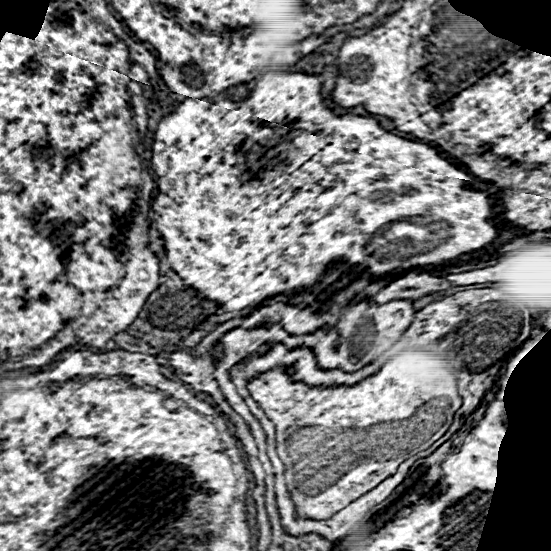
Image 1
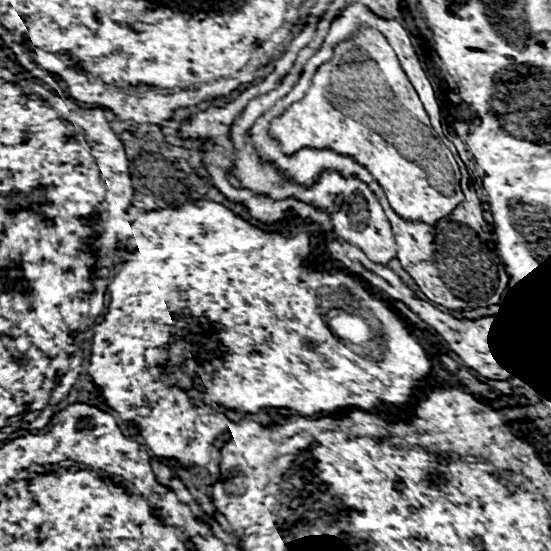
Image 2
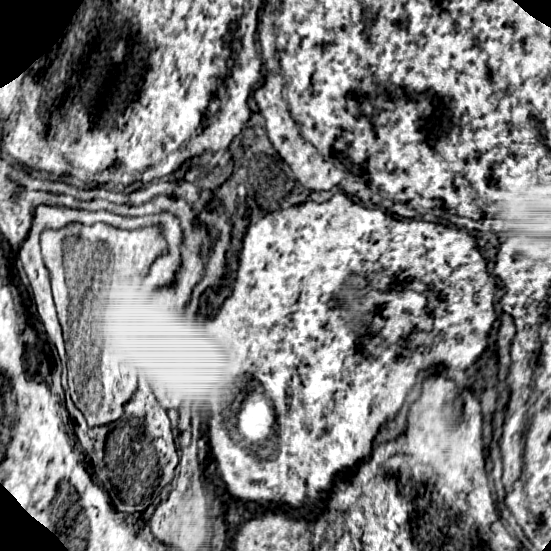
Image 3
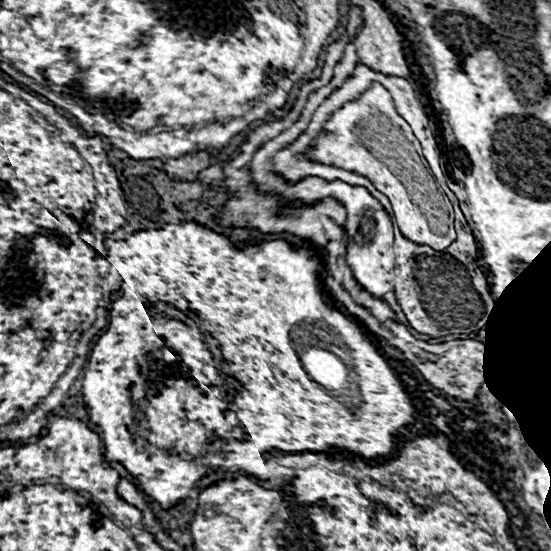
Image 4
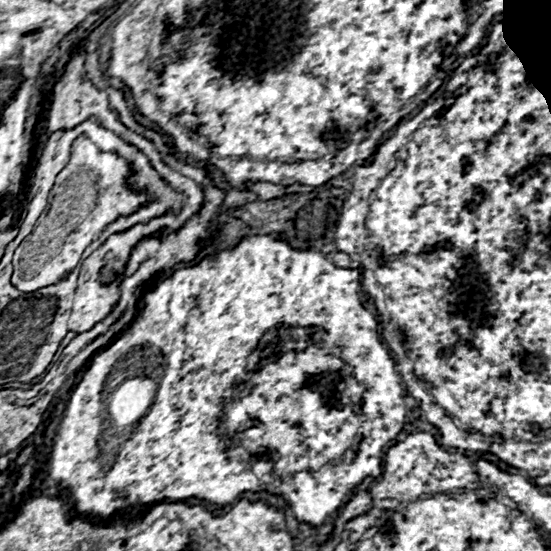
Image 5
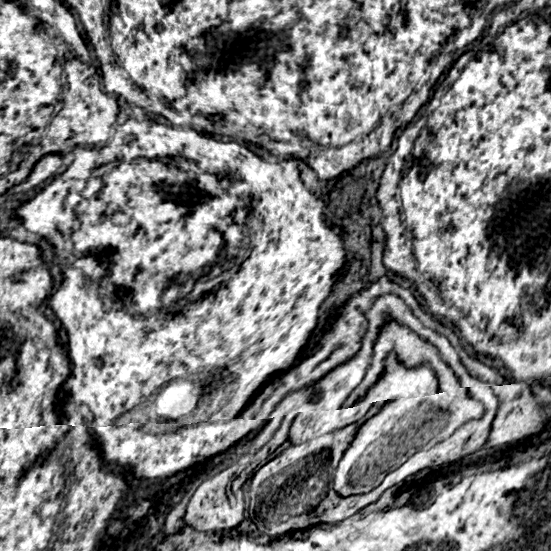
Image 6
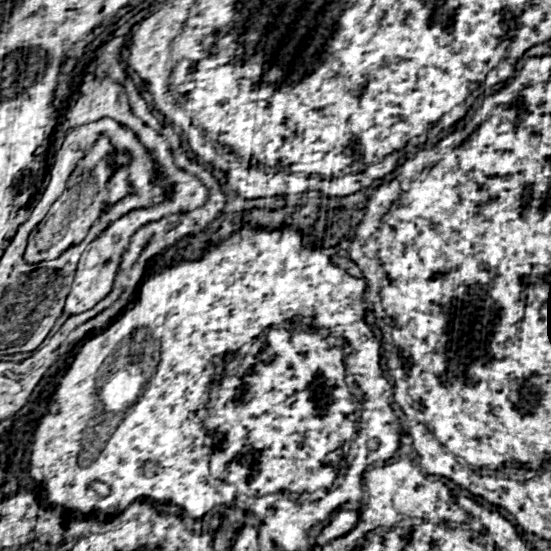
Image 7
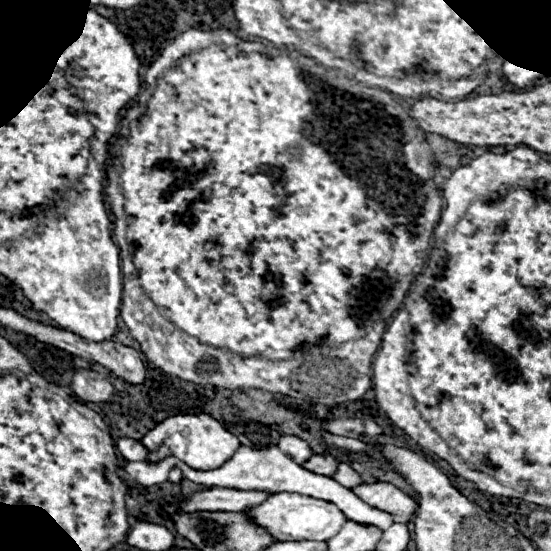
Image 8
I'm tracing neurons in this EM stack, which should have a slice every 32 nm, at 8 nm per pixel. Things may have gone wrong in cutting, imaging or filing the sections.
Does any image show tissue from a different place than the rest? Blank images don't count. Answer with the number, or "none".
8

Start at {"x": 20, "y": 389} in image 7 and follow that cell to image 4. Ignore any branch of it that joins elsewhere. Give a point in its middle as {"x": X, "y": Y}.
{"x": 463, "y": 369}

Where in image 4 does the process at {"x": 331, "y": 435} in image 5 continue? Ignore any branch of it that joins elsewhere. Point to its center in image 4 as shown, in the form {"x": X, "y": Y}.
{"x": 247, "y": 388}

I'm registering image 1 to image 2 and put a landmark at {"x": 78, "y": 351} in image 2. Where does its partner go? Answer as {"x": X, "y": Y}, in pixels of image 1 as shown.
{"x": 140, "y": 135}

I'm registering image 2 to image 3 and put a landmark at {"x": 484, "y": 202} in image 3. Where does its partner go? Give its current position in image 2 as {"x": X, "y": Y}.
{"x": 45, "y": 366}

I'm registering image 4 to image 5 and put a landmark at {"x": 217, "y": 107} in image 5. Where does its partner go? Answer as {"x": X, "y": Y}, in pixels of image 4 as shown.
{"x": 247, "y": 60}

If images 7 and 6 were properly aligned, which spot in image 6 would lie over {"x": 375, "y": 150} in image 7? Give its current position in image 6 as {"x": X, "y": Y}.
{"x": 424, "y": 144}

